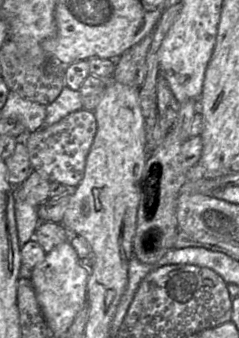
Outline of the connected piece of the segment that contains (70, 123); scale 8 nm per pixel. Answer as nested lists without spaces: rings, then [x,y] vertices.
[[[82,108],[51,126],[27,133],[23,139],[32,168],[45,175],[50,182],[58,181],[70,187],[78,186],[84,177],[86,158],[96,131],[97,121],[94,112]]]

